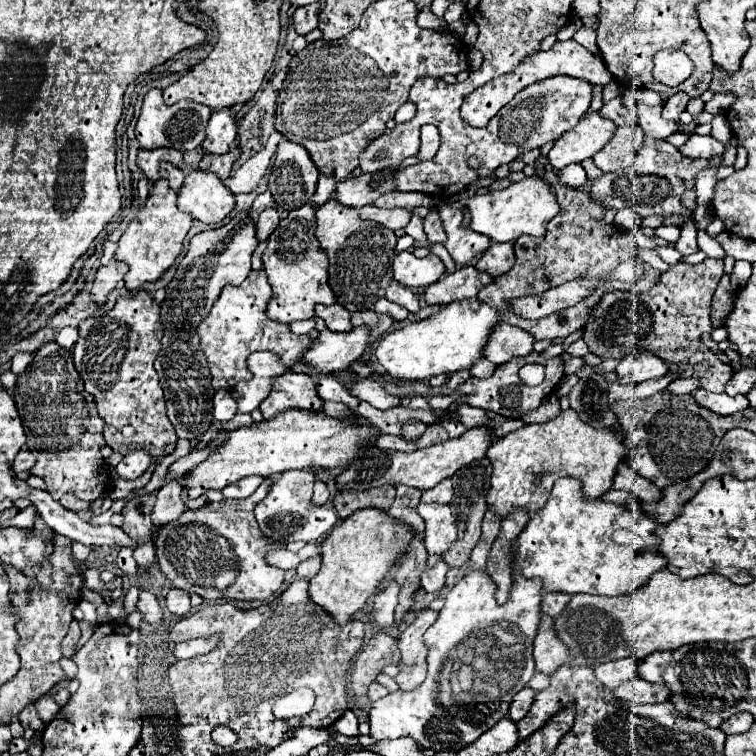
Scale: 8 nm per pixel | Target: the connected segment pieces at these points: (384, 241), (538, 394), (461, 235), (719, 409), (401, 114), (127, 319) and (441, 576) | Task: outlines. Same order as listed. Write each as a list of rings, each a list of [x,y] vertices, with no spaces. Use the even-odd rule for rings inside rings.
[[[330,199],[328,203],[316,209],[316,237],[322,249],[328,253],[328,283],[336,295],[336,303],[346,307],[348,311],[372,309],[374,303],[384,297],[386,285],[392,281],[392,261],[394,261],[394,245],[396,235],[388,227],[362,221],[358,217],[358,209],[342,205],[338,199]]]
[[[532,351],[530,355],[526,357],[514,357],[510,359],[508,363],[502,363],[496,367],[494,375],[488,377],[488,379],[476,379],[476,377],[470,377],[464,385],[460,385],[456,389],[456,393],[462,393],[466,395],[466,399],[462,399],[462,403],[468,403],[472,407],[480,407],[480,409],[488,409],[488,411],[494,411],[494,413],[500,413],[504,417],[522,417],[524,413],[536,409],[544,397],[548,397],[556,385],[562,381],[564,377],[564,361],[560,357],[544,357],[542,353],[536,353]],[[526,363],[542,363],[546,367],[546,377],[542,381],[542,385],[538,387],[528,387],[522,383],[522,379],[518,377],[518,369]]]
[[[438,205],[436,209],[442,217],[442,223],[444,223],[444,229],[446,229],[446,235],[448,235],[444,247],[448,249],[450,257],[458,265],[468,263],[474,257],[480,257],[482,251],[488,249],[490,239],[486,235],[472,231],[468,225],[462,225],[464,213],[460,209],[452,209],[452,207],[446,207],[446,205],[442,205],[442,207]]]
[[[696,389],[692,395],[696,397],[698,405],[712,409],[718,415],[732,415],[732,413],[748,407],[748,399],[744,395],[730,397],[728,393],[712,393],[712,391],[706,391],[706,389]]]
[[[406,101],[398,111],[396,111],[396,117],[394,121],[400,125],[400,123],[408,123],[412,117],[416,115],[416,105],[412,101]]]
[[[140,293],[134,297],[118,297],[114,309],[100,317],[86,317],[78,327],[78,341],[72,349],[74,365],[84,381],[88,393],[94,395],[98,405],[98,415],[104,419],[104,439],[118,453],[130,453],[134,449],[148,449],[158,457],[160,453],[172,453],[176,447],[176,431],[166,415],[166,399],[160,387],[154,361],[160,353],[160,339],[164,335],[164,325],[160,321],[160,305],[148,295]]]
[[[440,561],[430,571],[422,573],[422,587],[426,589],[426,593],[440,593],[444,589],[446,571],[448,571],[448,565],[444,561]]]

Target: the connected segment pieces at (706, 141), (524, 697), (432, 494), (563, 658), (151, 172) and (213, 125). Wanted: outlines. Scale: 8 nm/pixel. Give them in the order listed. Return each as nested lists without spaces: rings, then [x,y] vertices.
[[[694,133],[680,147],[680,151],[692,159],[712,159],[712,157],[720,157],[724,153],[724,145],[718,139],[714,139],[712,135],[696,135]]]
[[[524,687],[524,689],[516,695],[516,699],[514,699],[512,705],[510,705],[510,717],[512,717],[514,721],[520,721],[520,719],[528,713],[534,695],[536,695],[536,691],[530,689],[530,687]]]
[[[444,479],[444,481],[440,481],[436,487],[426,489],[426,491],[422,493],[422,503],[450,503],[452,495],[454,495],[452,481],[450,481],[450,479]]]
[[[542,615],[538,633],[534,637],[534,661],[536,669],[542,673],[554,673],[560,665],[570,661],[570,655],[566,651],[566,645],[558,641],[554,629],[552,629],[552,617]]]
[[[140,149],[138,151],[138,167],[146,173],[148,179],[156,179],[158,167],[162,161],[170,161],[174,165],[182,163],[182,153],[178,149]]]
[[[224,107],[212,113],[210,123],[206,127],[206,139],[202,147],[206,153],[226,153],[230,145],[236,141],[236,129],[238,129],[238,119],[232,113],[232,107]]]

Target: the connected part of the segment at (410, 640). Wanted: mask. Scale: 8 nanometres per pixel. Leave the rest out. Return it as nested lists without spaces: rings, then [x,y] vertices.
[[[422,611],[418,619],[404,629],[404,633],[398,639],[398,649],[402,653],[404,669],[396,675],[396,683],[402,691],[416,689],[424,677],[426,677],[426,655],[428,647],[422,641],[424,631],[436,621],[436,611]]]

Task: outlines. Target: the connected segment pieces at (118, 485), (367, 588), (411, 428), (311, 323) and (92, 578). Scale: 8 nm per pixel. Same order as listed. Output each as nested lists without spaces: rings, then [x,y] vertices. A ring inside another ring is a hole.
[[[152,465],[152,467],[150,467],[150,469],[148,469],[148,471],[146,471],[146,473],[144,473],[138,479],[117,479],[109,492],[109,497],[113,501],[122,499],[131,494],[135,489],[144,487],[150,481],[150,475],[152,475],[152,471],[154,471],[154,465]]]
[[[376,507],[358,509],[354,515],[338,521],[322,543],[322,569],[310,581],[312,601],[324,607],[338,625],[348,623],[376,591],[380,581],[390,573],[412,537],[414,531],[410,525],[396,521],[388,511]]]
[[[412,419],[412,421],[408,421],[408,423],[404,425],[402,437],[404,437],[404,439],[416,439],[416,437],[420,437],[420,435],[426,431],[426,427],[428,427],[426,423]]]
[[[315,317],[309,320],[295,321],[289,325],[291,330],[297,334],[309,334],[315,327]]]
[[[90,567],[84,571],[84,587],[100,593],[100,595],[106,595],[106,583],[100,579],[100,569],[98,567]]]

